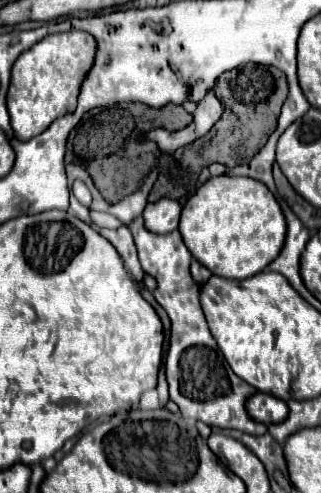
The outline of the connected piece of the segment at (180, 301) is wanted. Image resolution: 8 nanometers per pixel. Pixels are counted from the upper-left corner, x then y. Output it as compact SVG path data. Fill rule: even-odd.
M142 216L134 220L130 230L134 234L138 258L144 272L154 276L158 282L154 298L172 320L172 340L166 360L166 380L170 388L170 400L178 404L184 418L194 418L208 426L242 430L254 436L266 434L266 424L254 422L244 408L246 398L250 398L256 390L230 370L222 352L218 350L216 340L208 330L198 300L200 286L190 276L190 252L186 252L180 232L174 230L170 234L152 234L144 228Z

